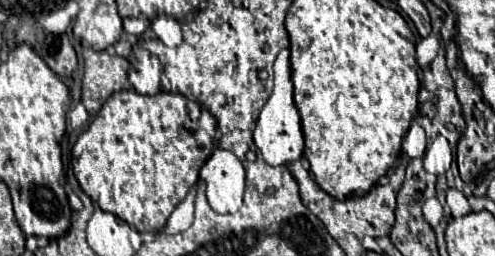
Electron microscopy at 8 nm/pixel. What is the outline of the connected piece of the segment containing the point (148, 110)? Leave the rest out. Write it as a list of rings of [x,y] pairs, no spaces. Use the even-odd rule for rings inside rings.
[[[135,91],[113,93],[79,135],[73,145],[73,163],[77,165],[75,177],[83,189],[103,211],[127,221],[139,233],[159,233],[173,209],[185,199],[187,189],[197,183],[199,169],[215,149],[215,117],[199,103],[189,101],[179,93],[161,91],[157,95],[139,95]]]

